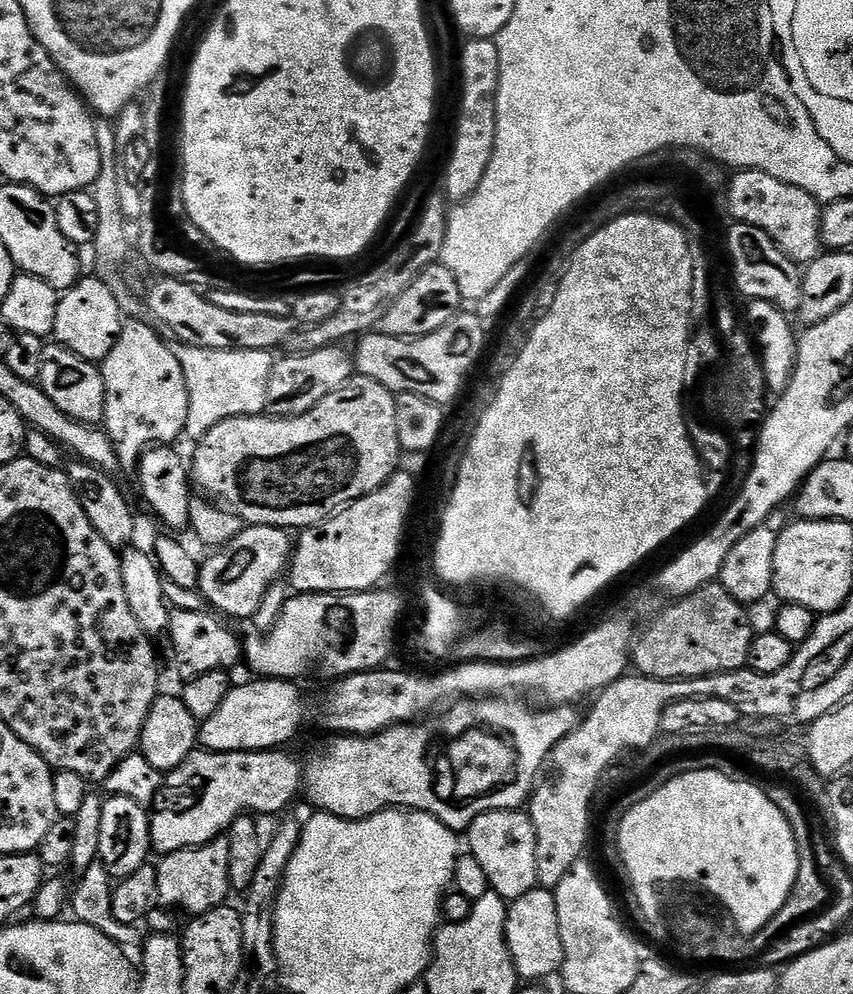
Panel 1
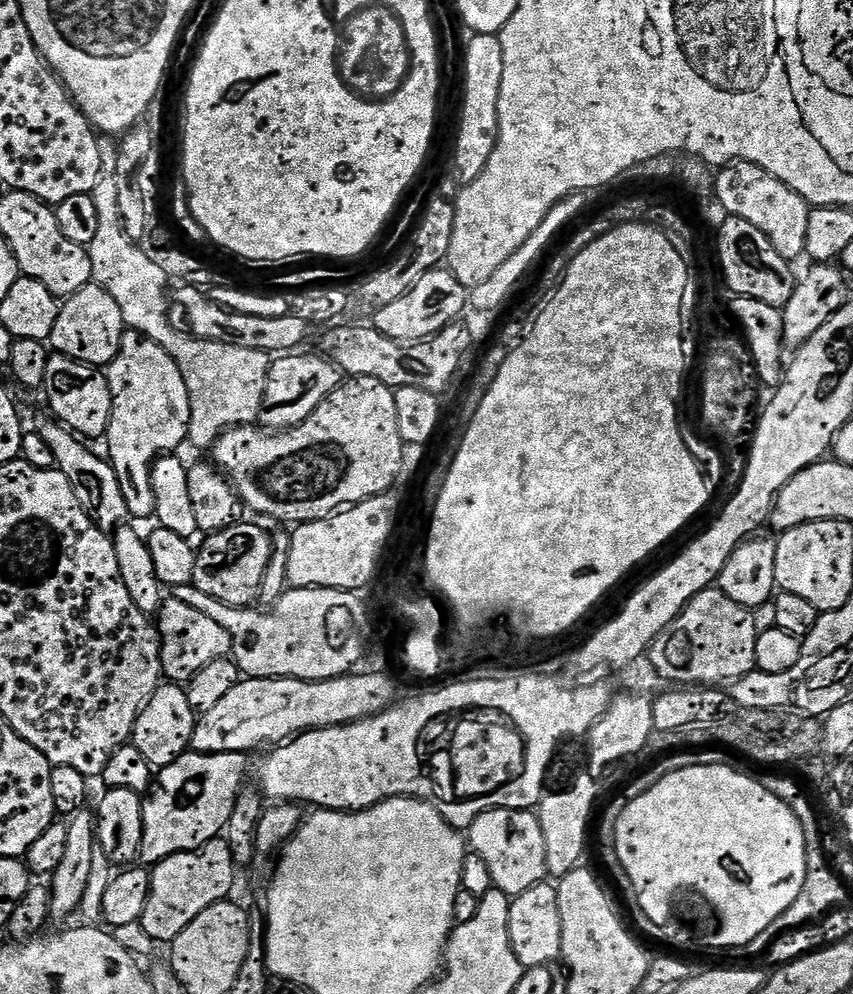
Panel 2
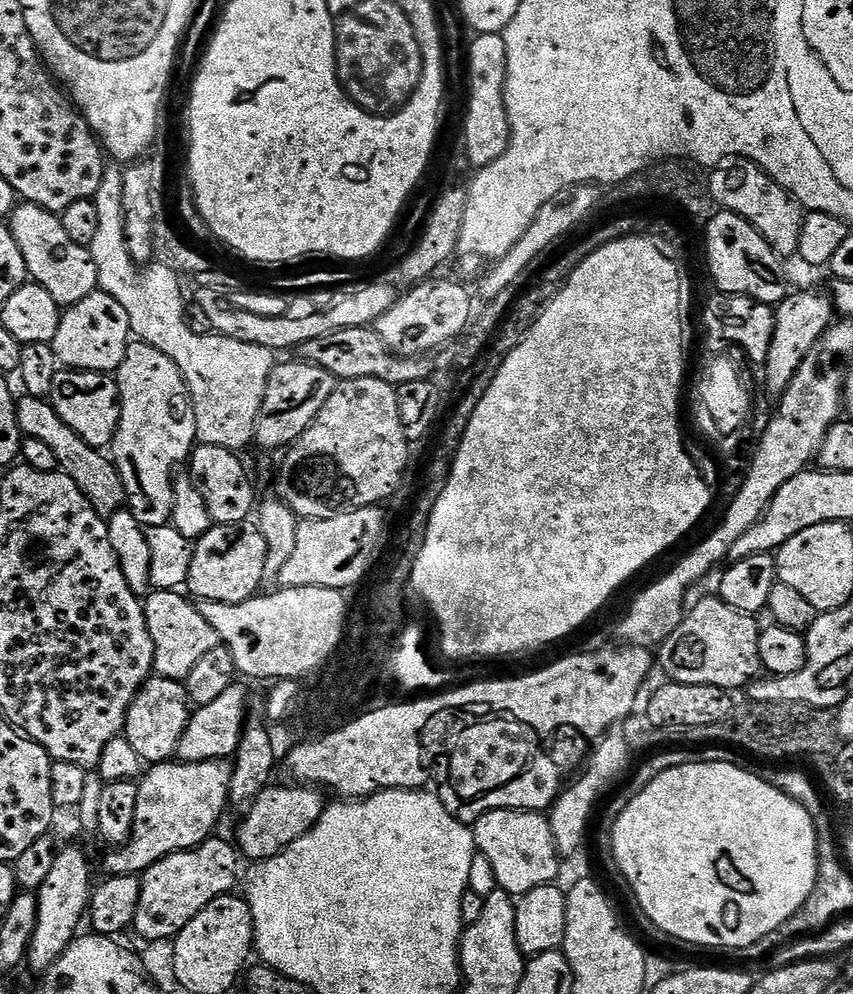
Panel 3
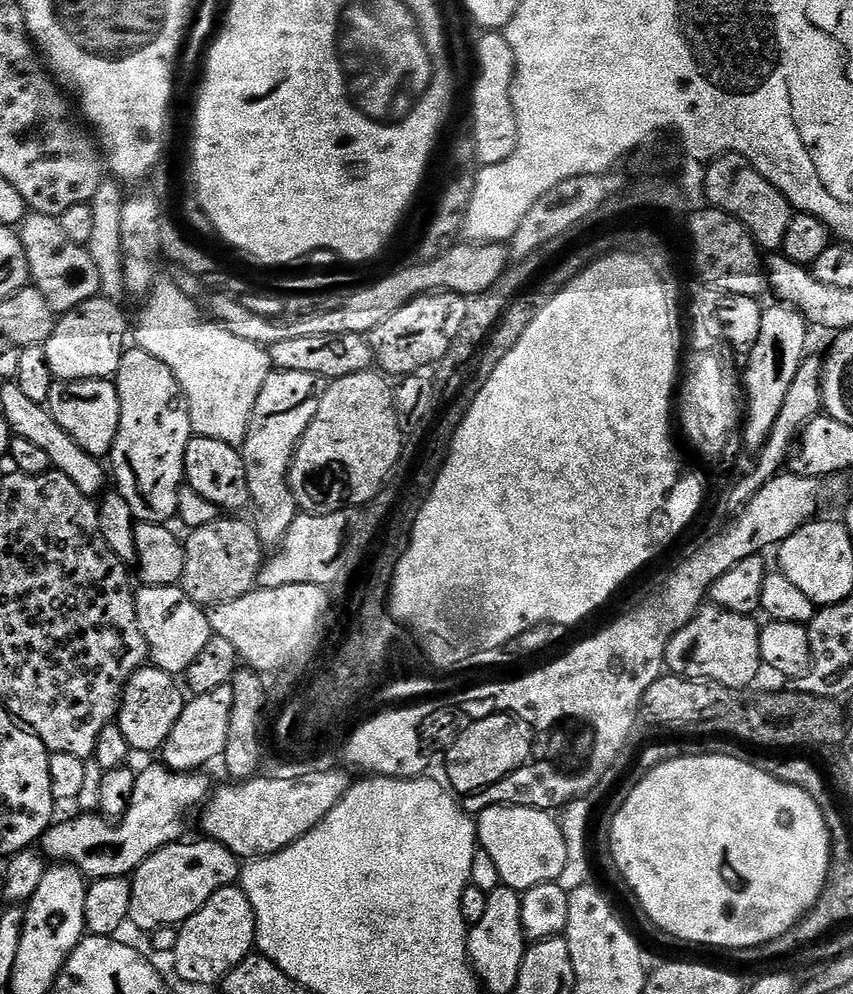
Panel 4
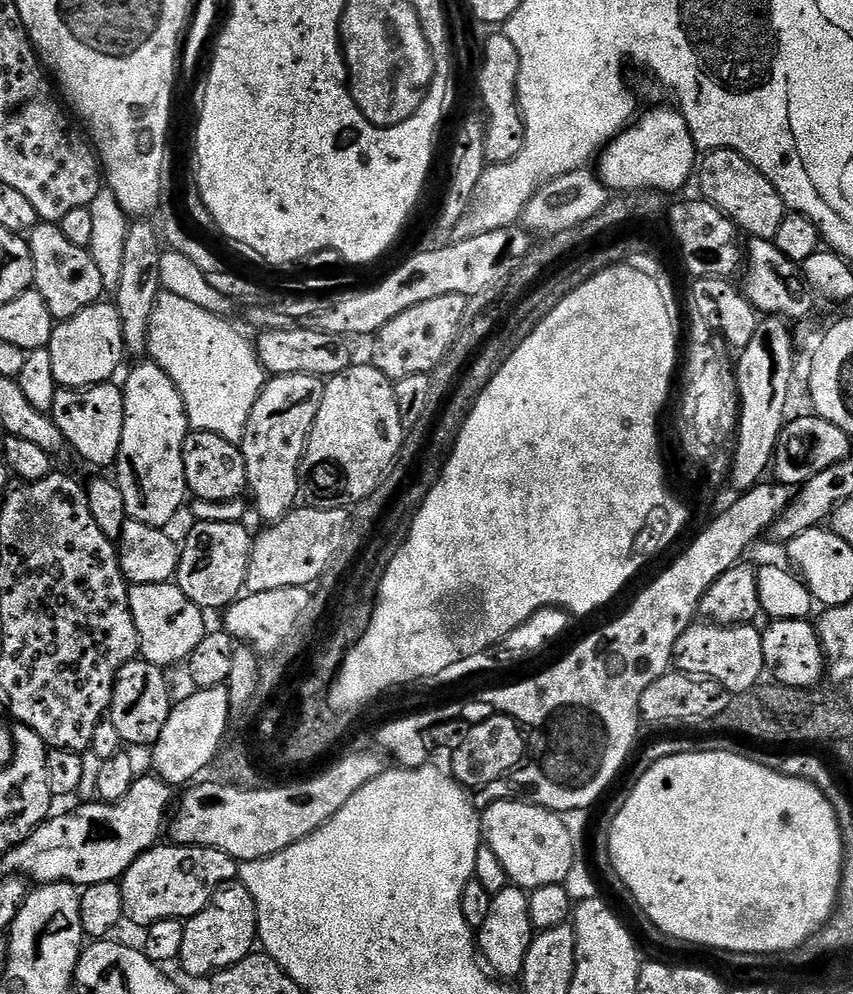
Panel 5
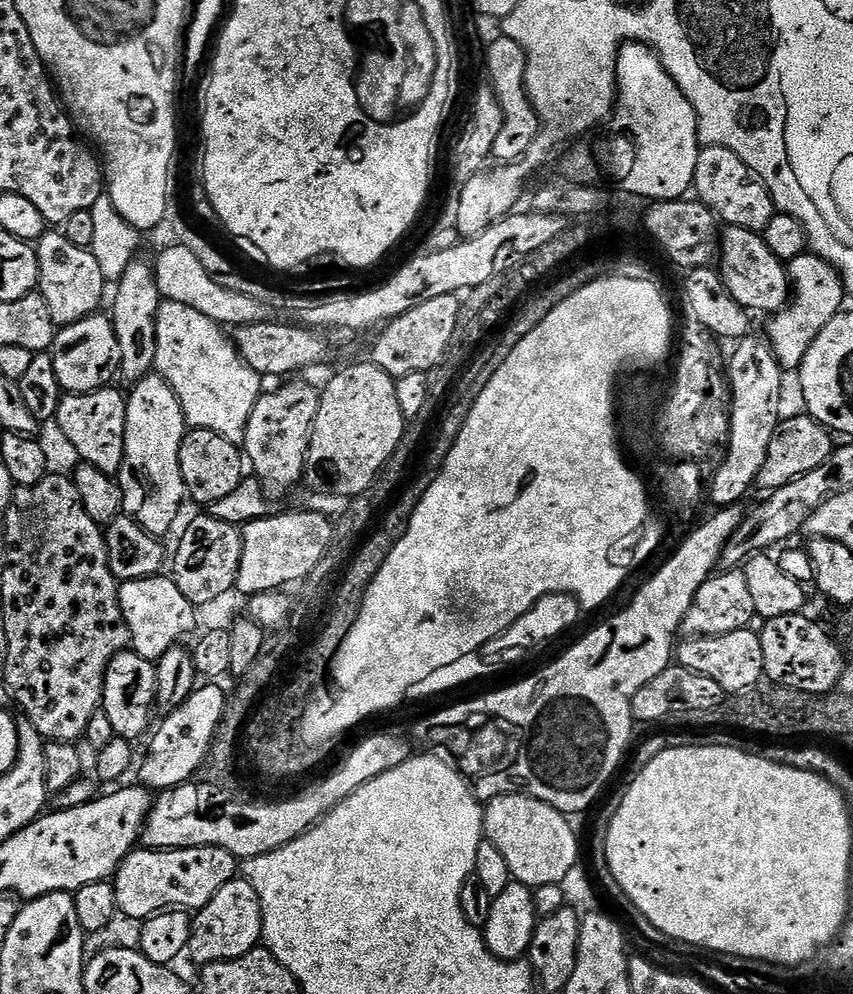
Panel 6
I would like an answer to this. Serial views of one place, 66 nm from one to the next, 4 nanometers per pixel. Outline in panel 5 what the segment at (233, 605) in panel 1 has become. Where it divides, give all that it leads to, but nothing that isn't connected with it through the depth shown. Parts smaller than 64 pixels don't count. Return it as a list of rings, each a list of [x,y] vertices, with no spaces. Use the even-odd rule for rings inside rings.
[[[206,522],[193,523],[188,537],[182,540],[180,561],[176,567],[174,583],[180,587],[182,594],[190,598],[200,608],[227,609],[229,604],[245,591],[246,574],[252,557],[253,533],[248,533],[243,523]]]

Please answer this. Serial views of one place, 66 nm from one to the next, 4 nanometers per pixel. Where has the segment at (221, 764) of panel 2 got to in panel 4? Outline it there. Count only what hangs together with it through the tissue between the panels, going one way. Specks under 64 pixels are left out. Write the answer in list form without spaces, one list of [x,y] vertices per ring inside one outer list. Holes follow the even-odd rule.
[[[163,763],[152,764],[143,773],[136,777],[134,794],[130,798],[128,813],[113,822],[99,814],[76,814],[73,820],[64,820],[53,823],[52,827],[42,837],[42,852],[49,861],[71,864],[83,874],[89,881],[101,880],[107,876],[131,877],[146,858],[150,858],[158,850],[162,850],[167,844],[177,843],[188,824],[188,815],[192,811],[203,809],[208,802],[208,797],[214,791],[214,783],[208,776],[203,776],[203,771],[197,770],[191,774],[186,772],[174,772],[171,768],[165,768]]]

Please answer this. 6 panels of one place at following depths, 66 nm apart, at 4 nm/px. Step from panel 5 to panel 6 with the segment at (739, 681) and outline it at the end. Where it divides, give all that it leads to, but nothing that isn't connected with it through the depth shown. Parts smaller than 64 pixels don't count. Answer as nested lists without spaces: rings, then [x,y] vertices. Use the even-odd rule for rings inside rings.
[[[751,627],[739,628],[721,636],[681,639],[674,652],[674,660],[679,667],[694,670],[694,674],[703,674],[705,678],[718,682],[726,694],[745,692],[765,679],[760,634],[752,631]]]

